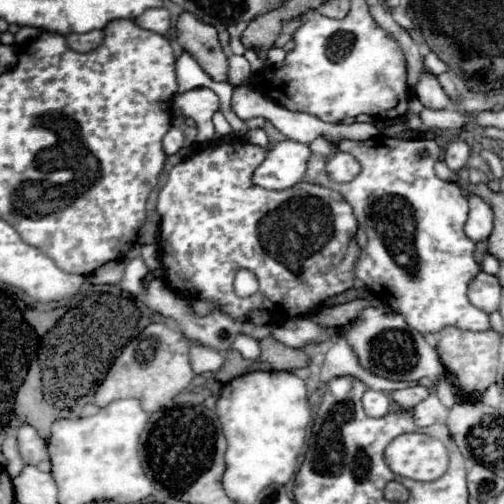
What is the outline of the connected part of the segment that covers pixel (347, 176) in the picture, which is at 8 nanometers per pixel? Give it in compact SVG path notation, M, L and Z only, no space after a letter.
M337 151L327 161L327 173L335 181L351 181L359 173L359 163L355 163L355 159L351 155Z

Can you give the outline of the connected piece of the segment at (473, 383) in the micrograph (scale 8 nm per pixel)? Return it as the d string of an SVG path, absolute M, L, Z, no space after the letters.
M447 327L447 331L441 331L437 337L439 337L437 353L443 357L443 363L445 363L447 371L457 379L463 393L471 395L471 397L481 395L495 381L497 353L499 353L499 345L501 345L501 335L495 333L493 329L483 331L483 333L473 333L473 331Z

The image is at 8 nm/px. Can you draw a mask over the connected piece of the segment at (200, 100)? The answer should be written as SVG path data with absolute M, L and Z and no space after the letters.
M205 87L199 89L191 89L183 95L175 95L173 99L175 107L181 109L181 113L189 119L195 121L197 129L199 129L199 137L197 143L209 143L213 139L213 131L211 131L211 117L215 111L219 111L219 97Z

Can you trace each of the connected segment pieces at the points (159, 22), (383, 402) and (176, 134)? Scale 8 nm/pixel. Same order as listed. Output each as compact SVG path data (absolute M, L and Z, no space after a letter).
M147 9L133 23L139 25L141 29L159 33L163 37L169 37L169 31L171 31L171 15L167 9Z
M365 391L361 403L369 417L383 417L389 413L389 397L381 391Z
M171 127L169 131L167 131L167 135L163 137L163 151L165 151L165 155L173 155L173 153L177 153L181 147L183 147L183 133L181 133L181 129L177 129L177 127Z

